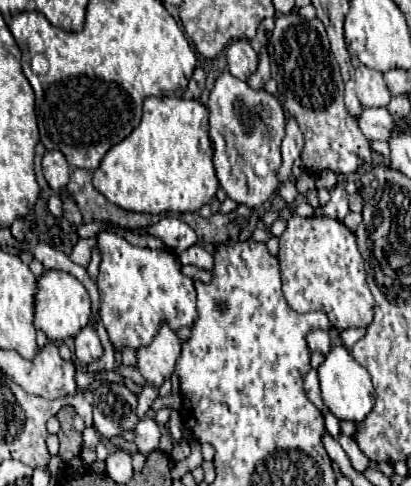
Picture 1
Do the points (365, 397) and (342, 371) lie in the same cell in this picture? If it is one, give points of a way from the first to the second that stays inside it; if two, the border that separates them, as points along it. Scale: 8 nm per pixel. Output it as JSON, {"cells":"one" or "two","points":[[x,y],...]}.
{"cells":"one","points":[[355,384]]}

